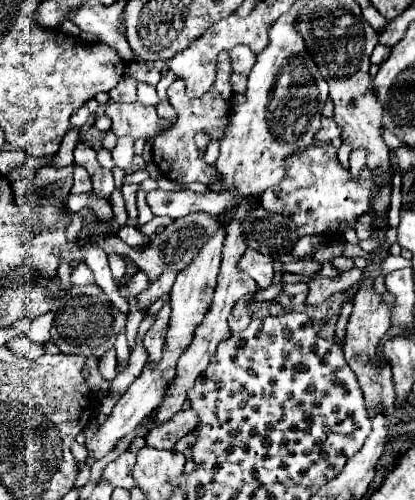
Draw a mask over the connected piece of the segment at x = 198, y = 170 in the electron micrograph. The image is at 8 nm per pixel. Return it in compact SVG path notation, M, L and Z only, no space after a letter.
M221 52L219 54L219 62L217 62L217 80L211 86L211 90L199 98L199 100L189 100L185 96L185 84L183 80L175 80L169 90L167 90L167 98L171 102L171 106L175 108L179 120L175 122L173 128L169 128L167 132L163 132L161 136L155 138L153 142L153 162L157 164L159 172L173 180L173 182L201 182L201 184L211 184L211 180L215 180L217 172L213 166L209 166L203 158L199 158L197 154L197 146L195 146L195 134L201 130L207 130L211 134L211 138L221 138L225 136L225 130L229 126L229 116L231 116L231 98L233 98L233 88L231 88L231 58L229 52Z

